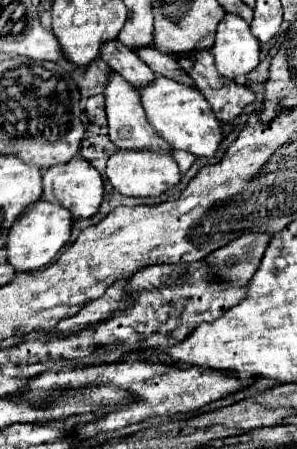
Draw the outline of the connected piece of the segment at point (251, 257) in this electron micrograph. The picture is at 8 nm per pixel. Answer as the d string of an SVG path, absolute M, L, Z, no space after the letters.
M262 233L242 235L234 239L234 243L210 253L208 261L214 267L214 273L222 275L222 279L230 279L230 283L246 283L246 279L256 273L268 241L270 235Z

